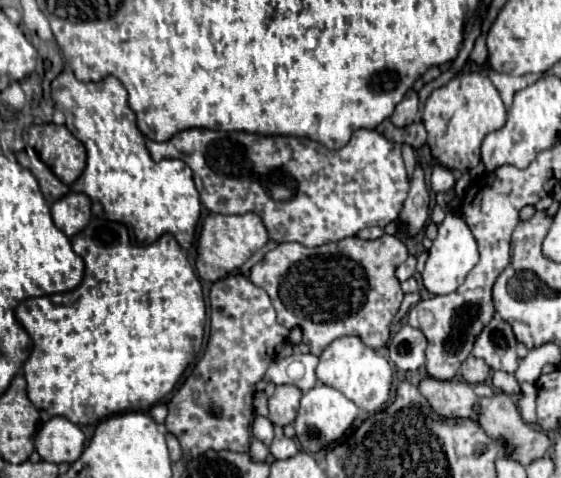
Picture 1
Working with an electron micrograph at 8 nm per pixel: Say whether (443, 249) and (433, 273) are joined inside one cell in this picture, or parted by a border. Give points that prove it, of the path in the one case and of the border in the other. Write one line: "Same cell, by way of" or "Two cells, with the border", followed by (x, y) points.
Same cell, by way of (446, 265)

